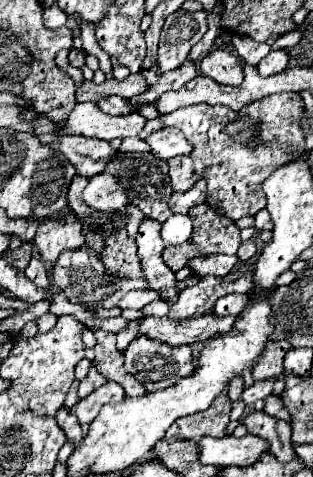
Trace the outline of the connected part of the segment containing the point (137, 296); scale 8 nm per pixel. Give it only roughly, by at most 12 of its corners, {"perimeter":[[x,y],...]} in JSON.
{"perimeter":[[130,290],[122,296],[120,308],[144,308],[158,300],[154,290]]}

